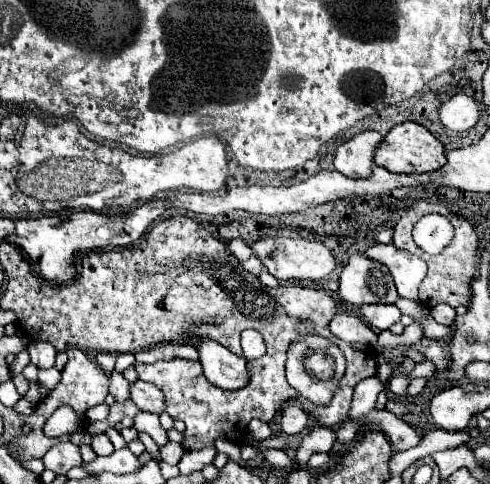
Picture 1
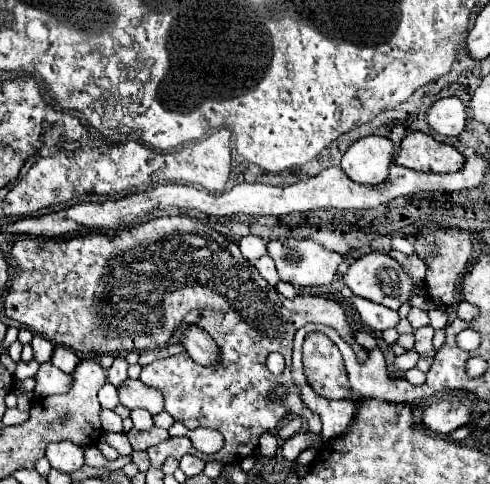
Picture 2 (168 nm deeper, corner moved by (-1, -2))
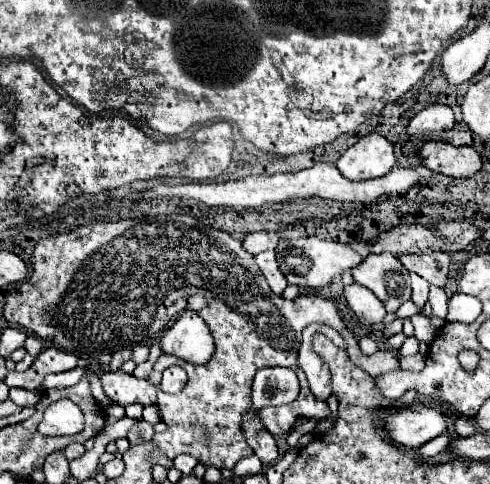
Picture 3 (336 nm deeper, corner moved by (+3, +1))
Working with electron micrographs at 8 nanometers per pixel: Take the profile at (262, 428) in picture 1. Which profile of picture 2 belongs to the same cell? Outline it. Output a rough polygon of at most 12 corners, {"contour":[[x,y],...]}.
{"contour":[[272,432],[260,436],[258,446],[262,456],[274,456],[278,438]]}

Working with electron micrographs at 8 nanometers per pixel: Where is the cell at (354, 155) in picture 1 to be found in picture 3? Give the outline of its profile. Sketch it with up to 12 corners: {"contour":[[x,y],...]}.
{"contour":[[378,133],[358,139],[336,167],[350,181],[386,175],[392,143]]}

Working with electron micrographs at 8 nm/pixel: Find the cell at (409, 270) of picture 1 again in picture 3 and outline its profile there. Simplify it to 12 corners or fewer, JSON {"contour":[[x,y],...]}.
{"contour":[[448,253],[398,255],[408,271],[446,285]]}

